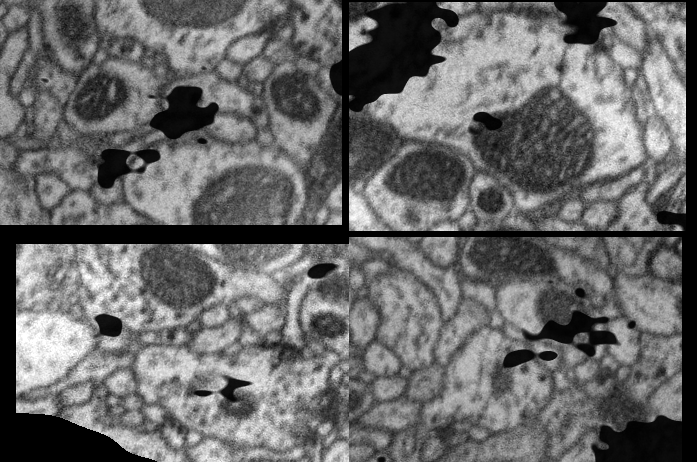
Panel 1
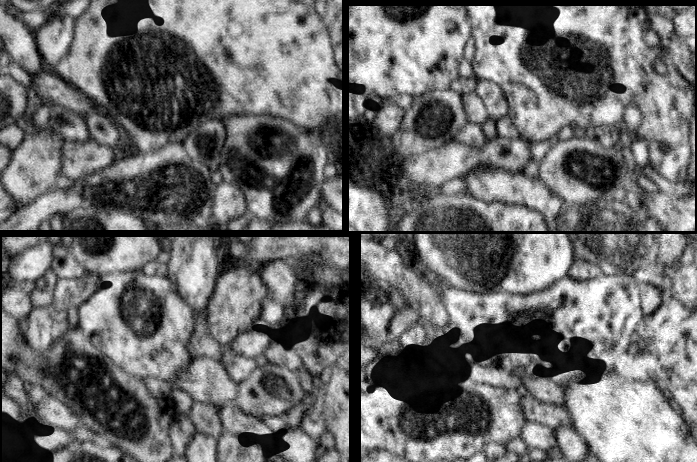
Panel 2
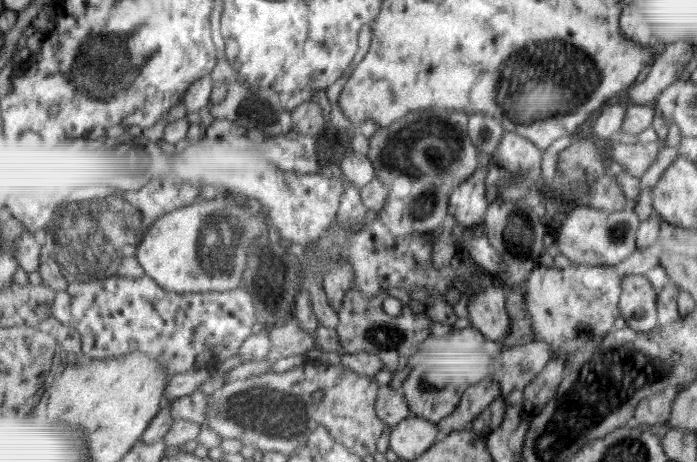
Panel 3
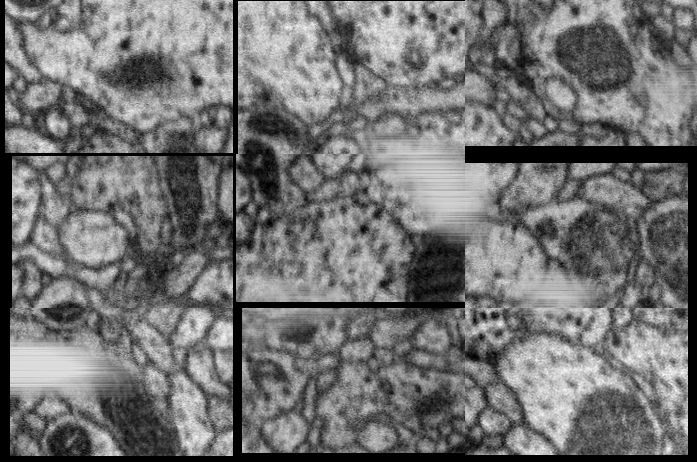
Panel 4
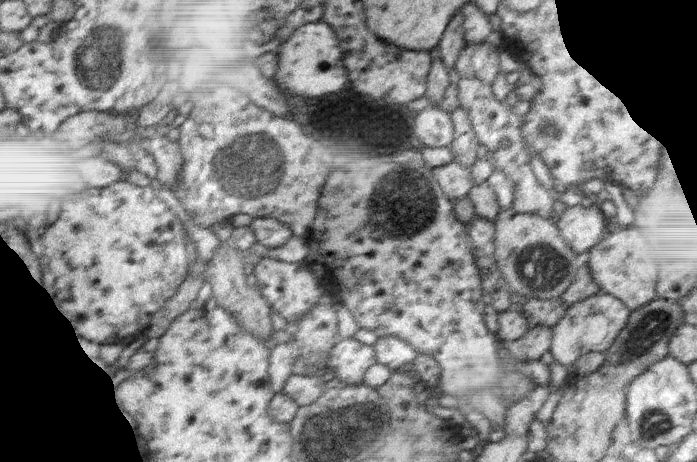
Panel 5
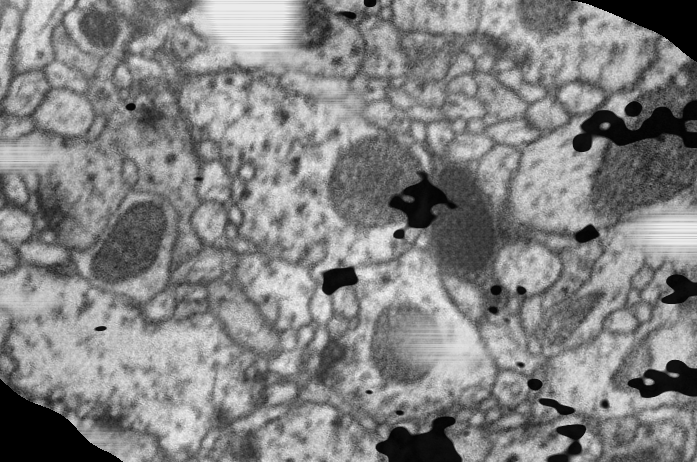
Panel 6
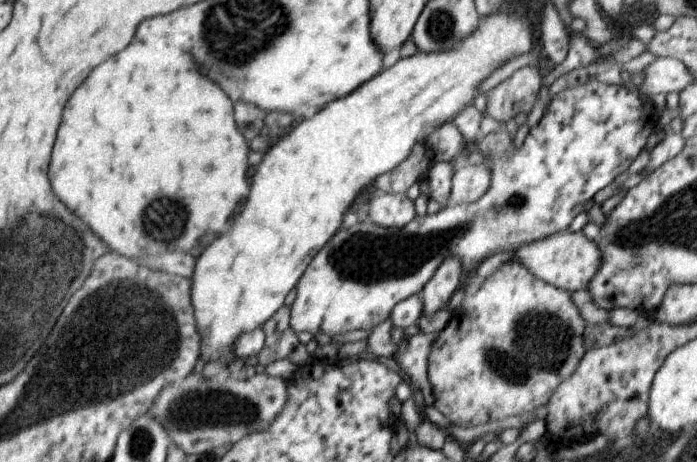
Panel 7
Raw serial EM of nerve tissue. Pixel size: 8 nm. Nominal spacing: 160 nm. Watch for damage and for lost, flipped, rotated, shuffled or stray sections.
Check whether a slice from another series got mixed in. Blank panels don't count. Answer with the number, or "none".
7

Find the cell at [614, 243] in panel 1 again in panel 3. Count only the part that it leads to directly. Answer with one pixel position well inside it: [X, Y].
[677, 197]

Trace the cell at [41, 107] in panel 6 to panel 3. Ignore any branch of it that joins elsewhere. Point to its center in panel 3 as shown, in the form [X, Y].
[591, 238]

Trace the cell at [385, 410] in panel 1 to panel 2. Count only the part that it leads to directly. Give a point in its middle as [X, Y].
[207, 380]

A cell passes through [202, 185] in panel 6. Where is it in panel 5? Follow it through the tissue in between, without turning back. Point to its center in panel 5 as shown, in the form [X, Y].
[393, 350]

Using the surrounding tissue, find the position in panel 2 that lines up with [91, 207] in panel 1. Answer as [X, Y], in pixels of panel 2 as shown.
[604, 290]

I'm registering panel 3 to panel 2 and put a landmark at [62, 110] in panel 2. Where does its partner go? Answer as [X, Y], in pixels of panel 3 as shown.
[627, 112]

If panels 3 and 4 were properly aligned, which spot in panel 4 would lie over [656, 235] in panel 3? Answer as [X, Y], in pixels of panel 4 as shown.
[52, 236]

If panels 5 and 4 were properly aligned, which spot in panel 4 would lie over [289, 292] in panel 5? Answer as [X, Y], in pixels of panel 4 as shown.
[319, 153]

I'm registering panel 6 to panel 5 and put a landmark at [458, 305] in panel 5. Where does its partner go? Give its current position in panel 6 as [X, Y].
[277, 119]

